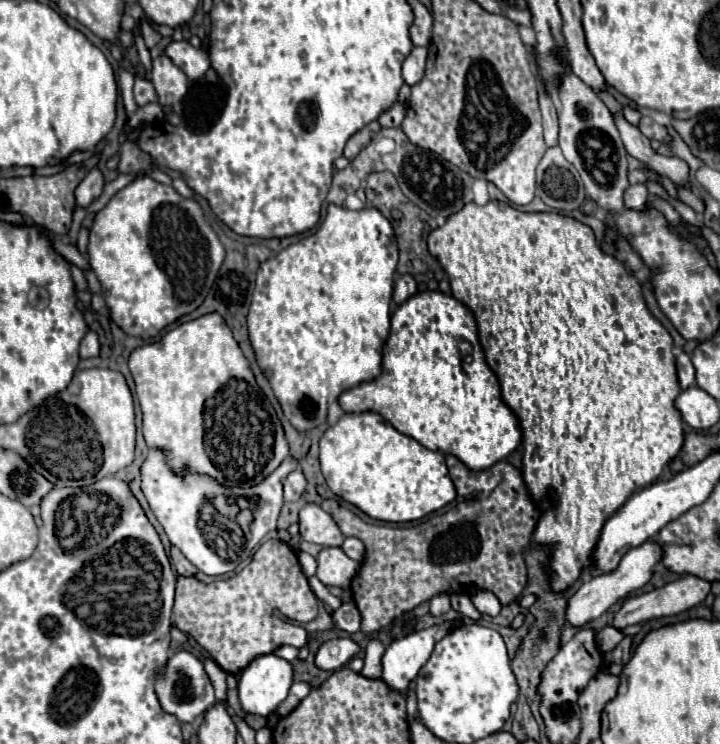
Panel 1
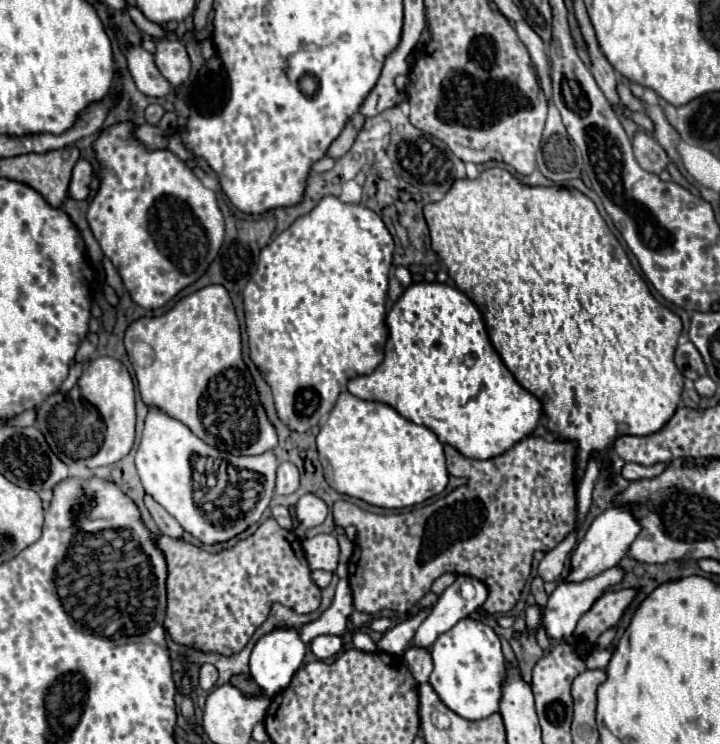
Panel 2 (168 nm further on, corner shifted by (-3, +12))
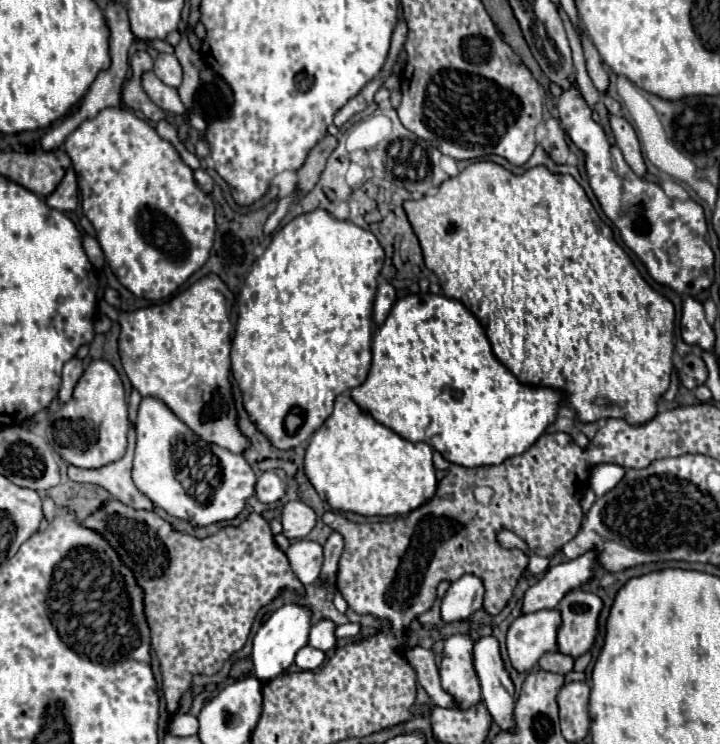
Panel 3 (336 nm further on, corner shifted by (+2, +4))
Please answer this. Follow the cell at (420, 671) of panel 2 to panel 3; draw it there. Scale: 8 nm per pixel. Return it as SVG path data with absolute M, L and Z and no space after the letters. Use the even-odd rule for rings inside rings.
M413 648L413 650L409 650L407 658L409 658L411 666L415 668L417 682L427 690L427 694L431 696L431 700L437 706L441 706L441 708L457 708L459 706L459 702L441 688L439 670L437 670L437 664L435 664L433 650Z

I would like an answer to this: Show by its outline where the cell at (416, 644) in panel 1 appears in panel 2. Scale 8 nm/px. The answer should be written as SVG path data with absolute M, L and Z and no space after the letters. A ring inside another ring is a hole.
M458 576L456 582L442 592L430 616L420 624L410 642L410 648L430 648L442 632L450 630L458 620L468 618L486 602L486 598L486 584L472 576Z

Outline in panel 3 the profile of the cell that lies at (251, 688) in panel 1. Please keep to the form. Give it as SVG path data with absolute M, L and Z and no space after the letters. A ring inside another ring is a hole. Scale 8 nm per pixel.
M283 604L281 608L277 608L253 638L251 656L255 664L255 676L261 682L269 682L279 674L283 674L293 664L293 656L297 654L297 650L309 642L309 630L311 630L311 608L301 604Z

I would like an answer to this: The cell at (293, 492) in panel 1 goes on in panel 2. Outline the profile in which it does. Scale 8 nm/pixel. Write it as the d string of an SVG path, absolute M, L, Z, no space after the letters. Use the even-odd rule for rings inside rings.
M282 462L276 476L276 494L292 494L300 486L298 468L292 462Z

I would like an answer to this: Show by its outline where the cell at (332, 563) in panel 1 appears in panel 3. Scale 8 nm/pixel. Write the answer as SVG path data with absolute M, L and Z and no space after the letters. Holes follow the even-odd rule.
M297 540L287 548L289 564L303 584L313 584L321 572L323 548L311 540Z

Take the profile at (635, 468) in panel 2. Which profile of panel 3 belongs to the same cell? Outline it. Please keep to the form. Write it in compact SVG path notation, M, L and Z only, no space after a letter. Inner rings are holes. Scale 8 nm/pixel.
M599 464L597 468L593 468L591 472L591 480L589 480L589 488L597 494L603 496L605 492L613 490L619 480L623 476L623 468L619 464Z

